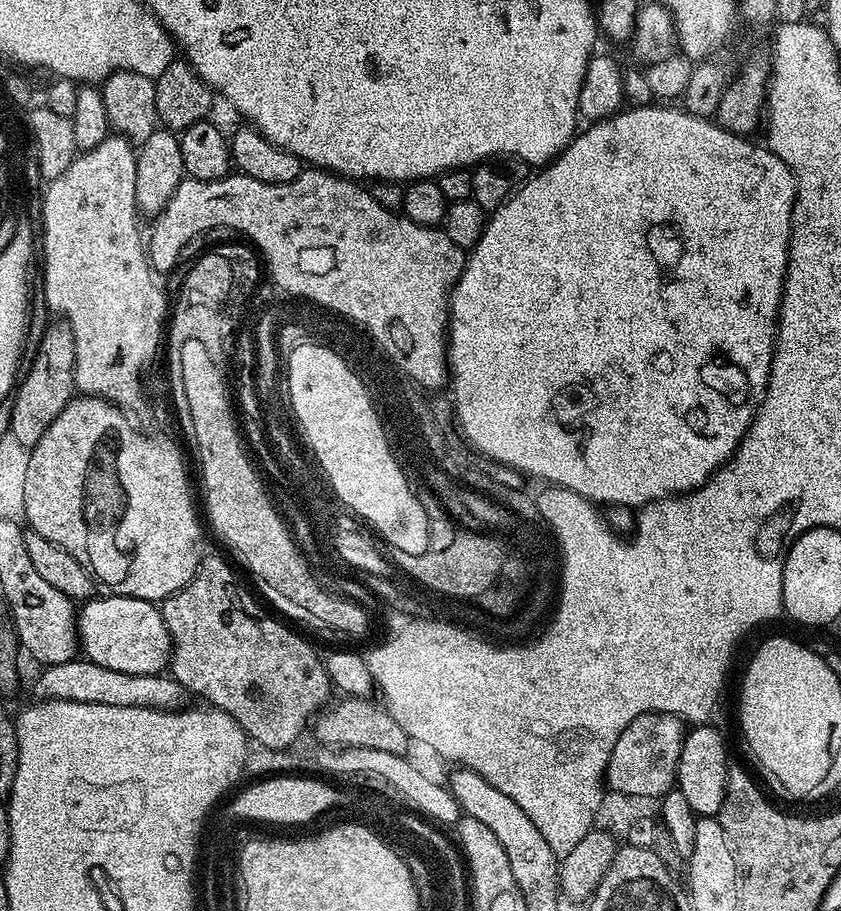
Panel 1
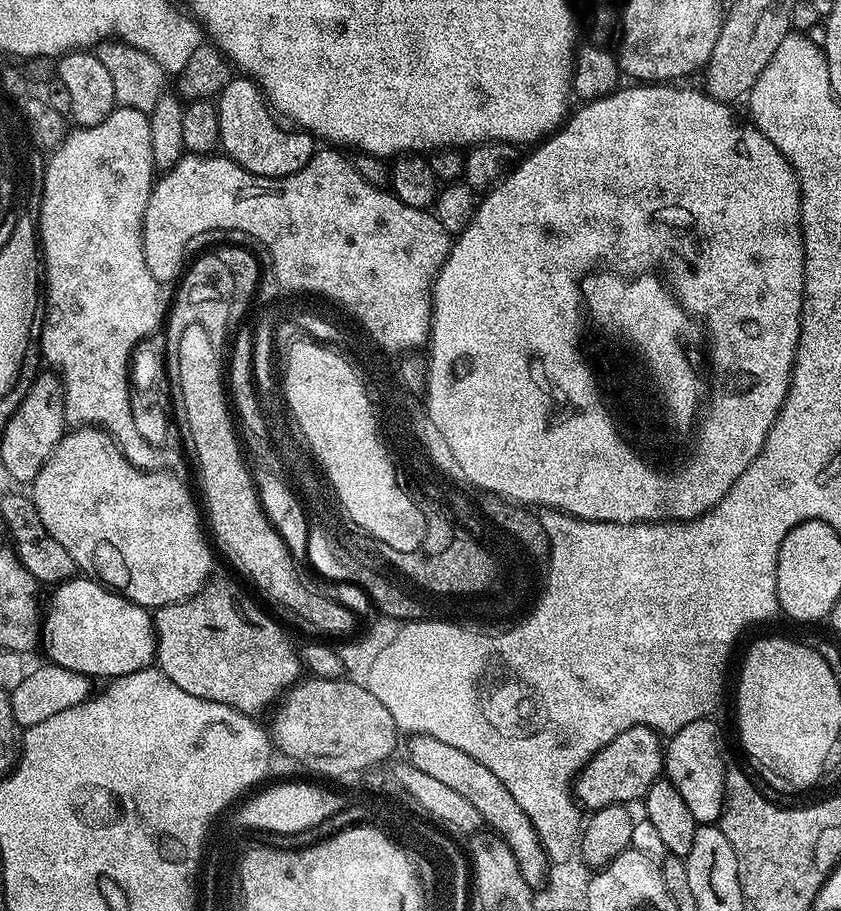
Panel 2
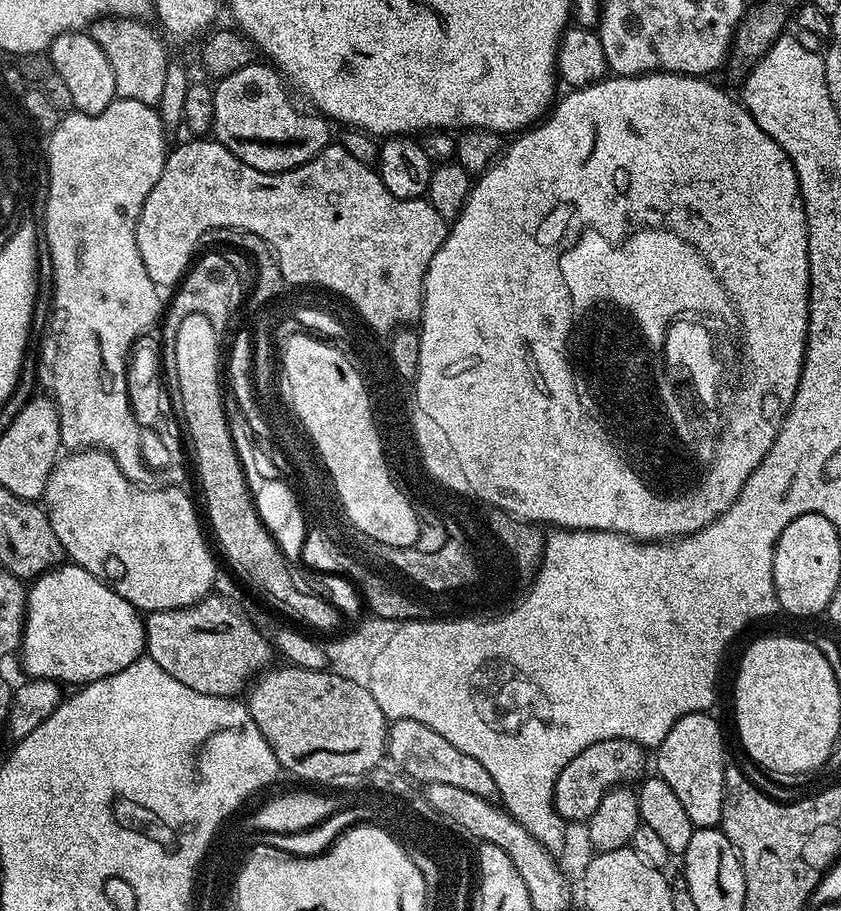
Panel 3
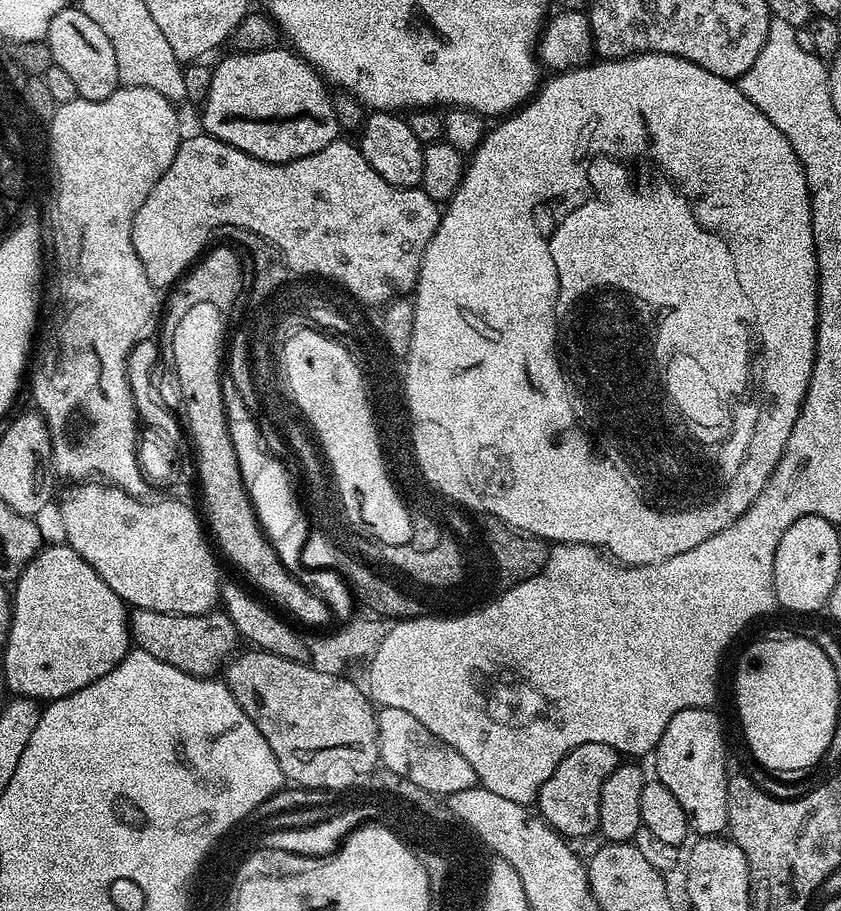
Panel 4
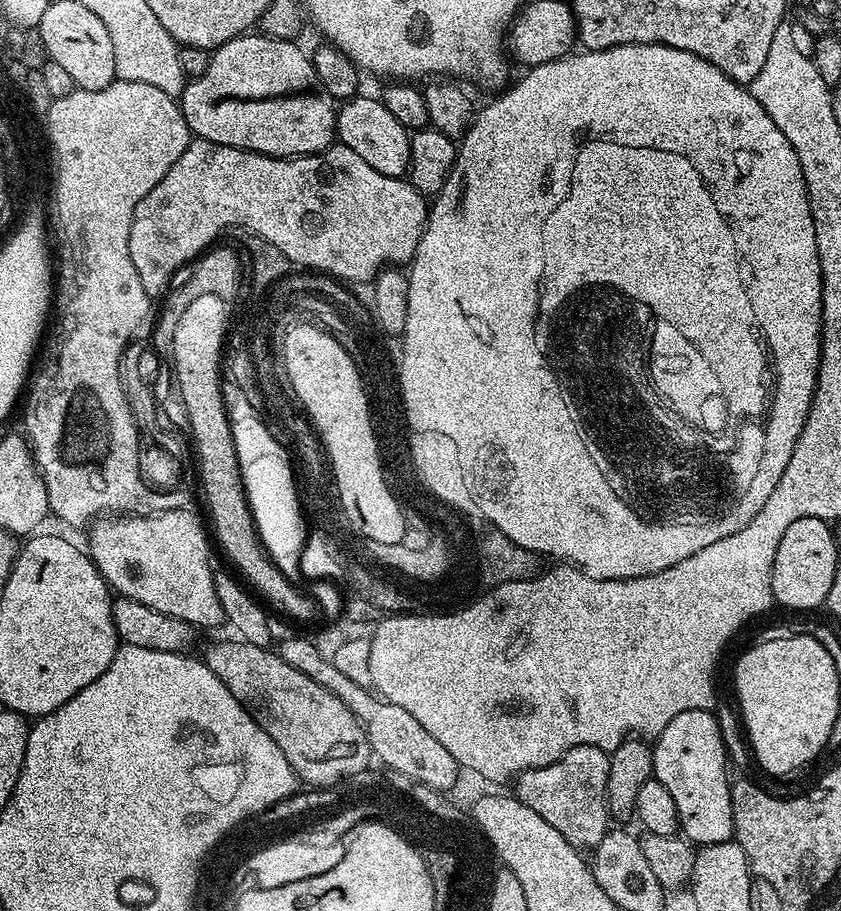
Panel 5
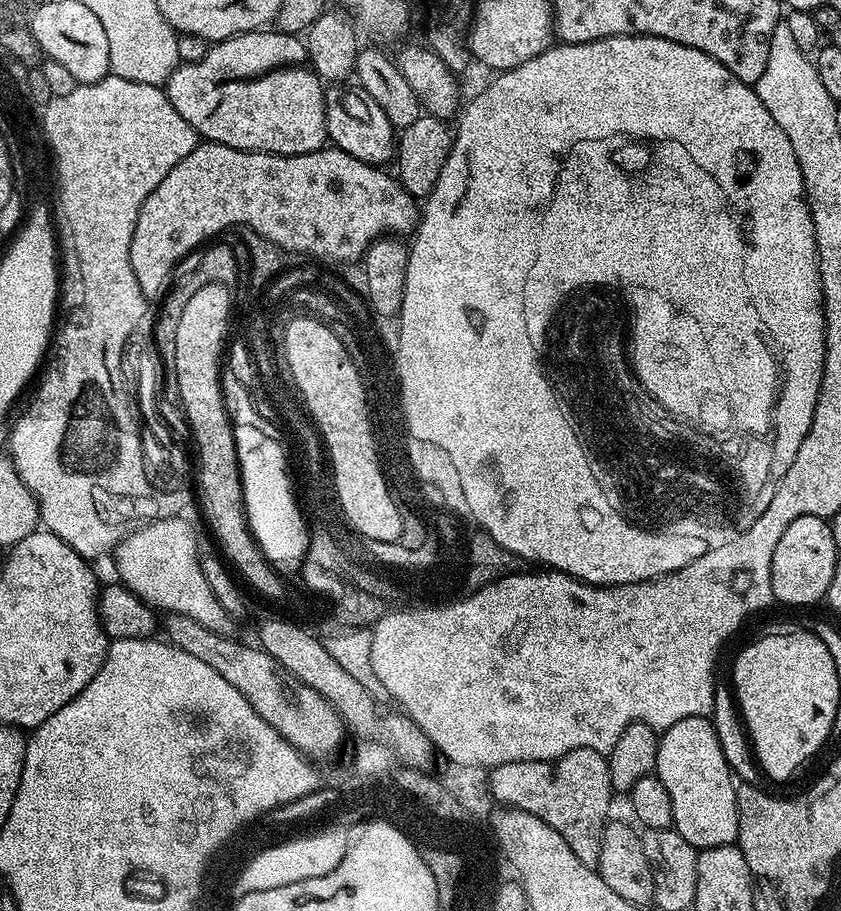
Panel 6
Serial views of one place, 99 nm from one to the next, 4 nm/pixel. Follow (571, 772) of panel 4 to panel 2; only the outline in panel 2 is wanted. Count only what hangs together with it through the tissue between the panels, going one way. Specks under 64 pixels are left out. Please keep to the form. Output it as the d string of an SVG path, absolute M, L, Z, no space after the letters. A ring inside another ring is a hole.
M639 724L630 726L630 730L622 730L622 734L618 734L618 738L614 738L614 742L602 746L602 750L598 750L598 754L594 754L594 758L590 758L590 762L586 762L586 766L576 777L574 795L577 801L588 810L605 808L611 804L628 806L631 805L631 800L643 801L650 786L654 786L654 782L661 779L664 770L664 749L661 733L657 732L655 728L647 728L644 724Z

